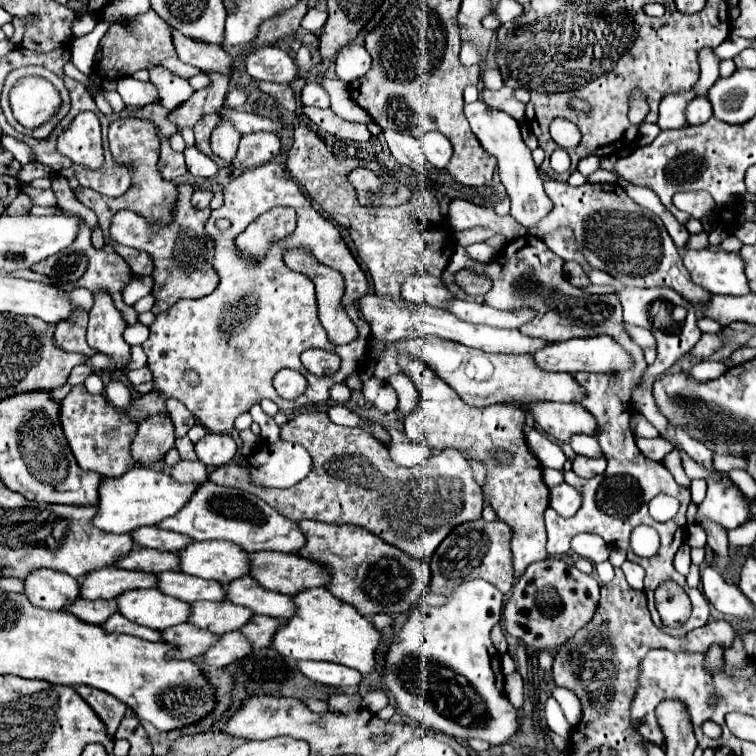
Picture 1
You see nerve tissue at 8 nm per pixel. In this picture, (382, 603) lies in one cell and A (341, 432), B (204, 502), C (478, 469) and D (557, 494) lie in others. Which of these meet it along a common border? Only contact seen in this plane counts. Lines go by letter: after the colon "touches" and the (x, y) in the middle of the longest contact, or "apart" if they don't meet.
A: touches (368, 531)
B: touches (304, 535)
C: apart
D: apart

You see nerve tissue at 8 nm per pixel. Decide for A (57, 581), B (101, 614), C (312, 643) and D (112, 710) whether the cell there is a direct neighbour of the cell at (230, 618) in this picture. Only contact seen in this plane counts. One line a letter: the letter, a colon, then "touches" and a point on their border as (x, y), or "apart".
A: apart
B: apart
C: apart
D: apart

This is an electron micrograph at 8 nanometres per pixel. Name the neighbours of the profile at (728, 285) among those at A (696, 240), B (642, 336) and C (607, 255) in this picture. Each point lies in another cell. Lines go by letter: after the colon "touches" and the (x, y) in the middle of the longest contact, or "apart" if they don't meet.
A: touches (696, 249)
B: apart
C: touches (691, 277)

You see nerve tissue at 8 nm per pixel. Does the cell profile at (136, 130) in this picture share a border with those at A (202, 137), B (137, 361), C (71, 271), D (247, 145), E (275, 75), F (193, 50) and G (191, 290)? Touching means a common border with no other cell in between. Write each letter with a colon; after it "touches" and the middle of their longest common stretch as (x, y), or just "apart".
A: apart
B: apart
C: touches (125, 262)
D: apart
E: apart
F: apart
G: touches (147, 220)

